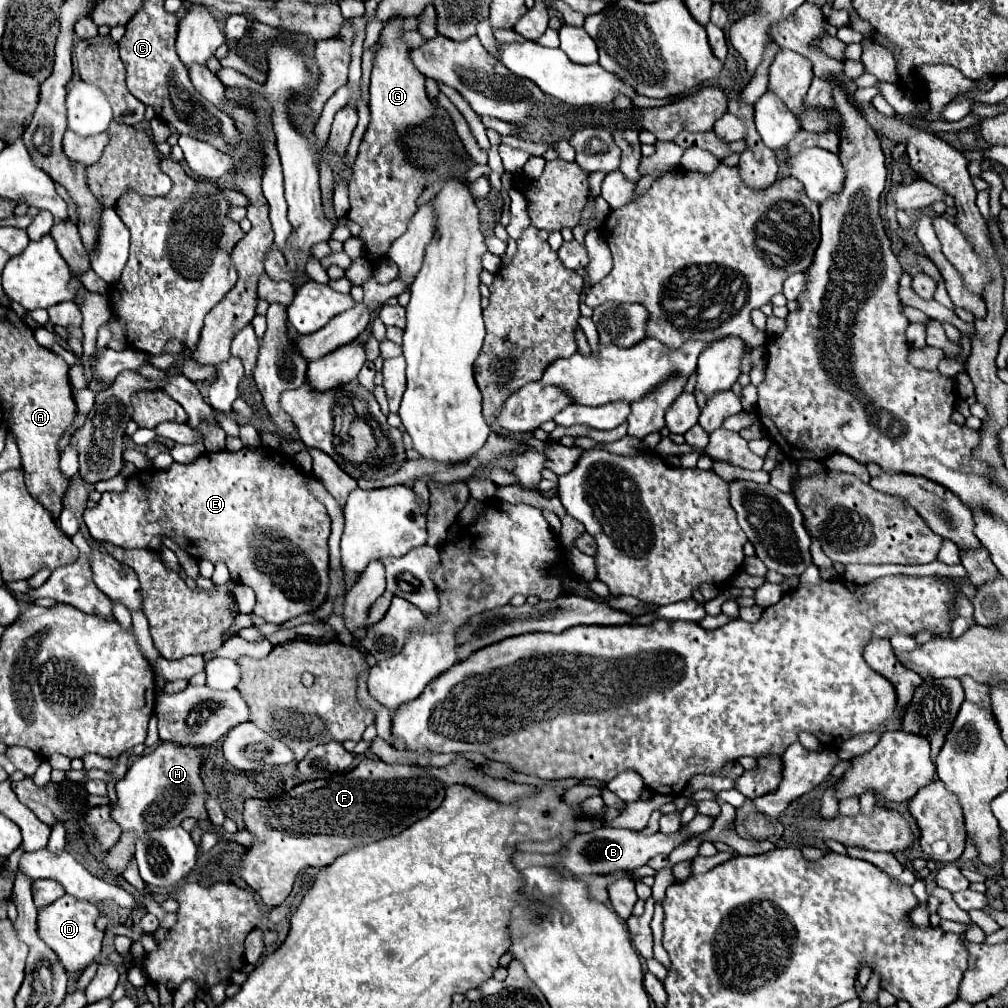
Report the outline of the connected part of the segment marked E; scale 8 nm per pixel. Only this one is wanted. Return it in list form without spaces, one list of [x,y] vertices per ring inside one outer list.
[[[246,447],[240,449],[238,453],[230,453],[230,451],[218,451],[218,453],[206,453],[200,455],[200,459],[196,459],[196,463],[172,463],[170,469],[166,471],[138,471],[138,475],[128,479],[128,489],[124,493],[102,493],[102,499],[98,501],[98,505],[94,509],[86,509],[84,513],[84,523],[90,529],[90,535],[102,543],[112,543],[124,549],[158,549],[160,547],[160,535],[166,537],[174,537],[174,541],[186,551],[190,553],[194,559],[208,559],[212,563],[226,563],[230,569],[230,575],[234,581],[240,581],[248,587],[254,589],[256,593],[256,609],[254,613],[264,617],[268,623],[286,623],[302,613],[312,613],[316,611],[328,597],[328,589],[330,589],[330,577],[328,577],[328,537],[330,537],[330,517],[326,513],[326,507],[308,491],[306,487],[306,477],[300,473],[300,469],[292,467],[288,459],[282,457],[280,451],[274,451],[270,447],[262,447],[260,451],[248,451]]]

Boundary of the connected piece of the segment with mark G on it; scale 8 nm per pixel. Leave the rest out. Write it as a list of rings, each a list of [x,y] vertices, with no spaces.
[[[404,17],[388,19],[380,31],[380,43],[374,53],[374,69],[370,81],[370,111],[372,119],[360,143],[350,185],[348,217],[362,225],[360,239],[374,255],[384,255],[388,247],[406,231],[408,219],[416,213],[416,199],[424,189],[424,175],[416,171],[402,151],[402,133],[408,127],[420,125],[432,117],[432,103],[426,95],[424,73],[412,63],[410,47],[404,43]]]

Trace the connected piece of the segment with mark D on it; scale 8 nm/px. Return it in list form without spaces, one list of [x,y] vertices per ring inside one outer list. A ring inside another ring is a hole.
[[[64,895],[56,899],[52,907],[44,907],[44,911],[38,911],[40,939],[60,957],[60,963],[68,973],[80,973],[82,969],[86,969],[90,963],[98,959],[104,933],[98,931],[94,923],[100,915],[102,911],[94,903],[80,903],[70,895]]]

